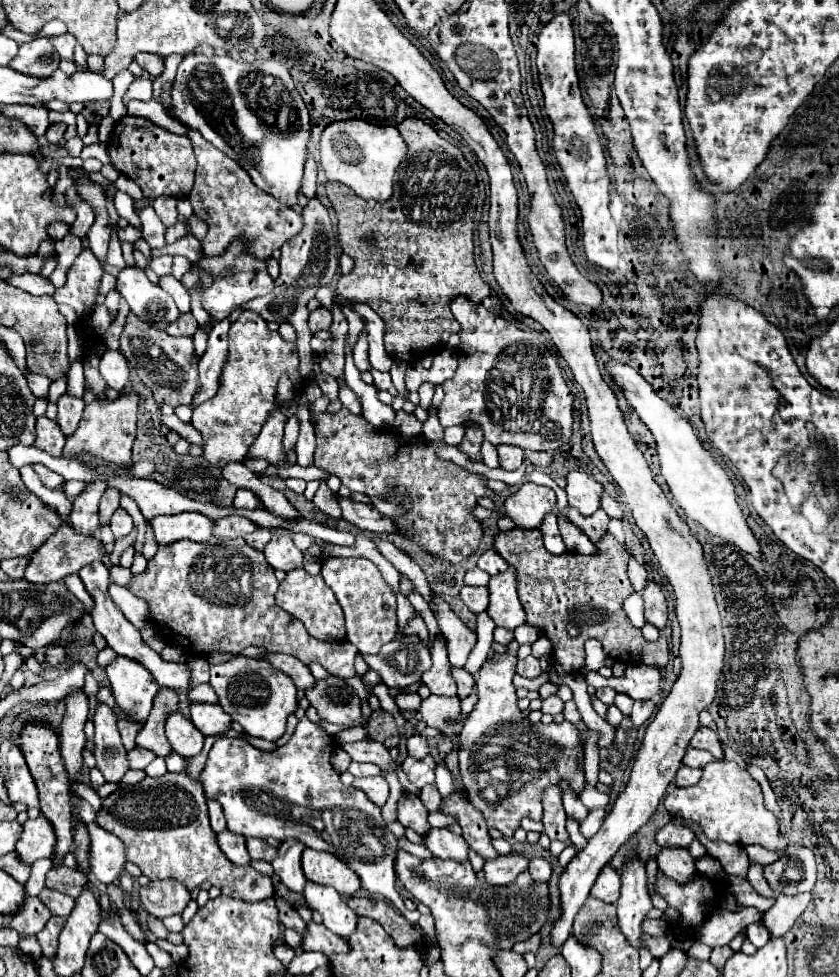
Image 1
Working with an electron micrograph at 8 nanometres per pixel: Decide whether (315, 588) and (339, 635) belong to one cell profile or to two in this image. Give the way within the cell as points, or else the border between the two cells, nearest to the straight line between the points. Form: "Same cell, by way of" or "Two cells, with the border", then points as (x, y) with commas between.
Same cell, by way of (340, 629)

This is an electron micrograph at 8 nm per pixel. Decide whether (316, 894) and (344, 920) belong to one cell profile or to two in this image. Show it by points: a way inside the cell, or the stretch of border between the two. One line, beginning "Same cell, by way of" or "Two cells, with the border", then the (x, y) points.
Same cell, by way of (327, 902)

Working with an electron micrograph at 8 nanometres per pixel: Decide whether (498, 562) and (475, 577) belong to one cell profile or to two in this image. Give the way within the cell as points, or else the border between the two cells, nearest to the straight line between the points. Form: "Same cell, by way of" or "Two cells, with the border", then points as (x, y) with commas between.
Two cells, with the border (476, 566), (479, 569), (482, 569), (484, 572), (489, 573), (490, 576)

